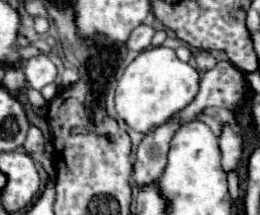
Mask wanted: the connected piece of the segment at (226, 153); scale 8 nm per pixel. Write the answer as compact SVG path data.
M224 126L222 128L222 134L220 134L220 150L222 150L222 168L226 172L240 166L242 138L240 138L240 134L234 134L230 126Z

